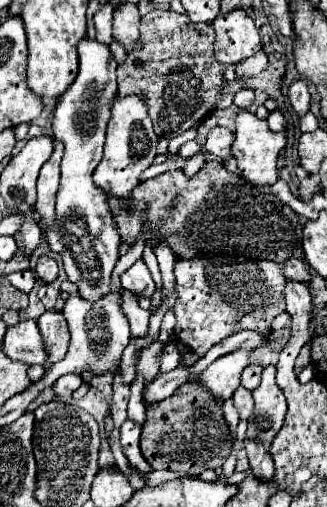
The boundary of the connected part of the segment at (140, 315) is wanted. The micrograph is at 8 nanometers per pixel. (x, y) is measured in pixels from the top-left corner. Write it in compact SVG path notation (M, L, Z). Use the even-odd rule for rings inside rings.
M122 289L122 311L130 323L130 331L132 331L132 341L136 339L144 339L148 337L148 317L150 311L142 309L138 305L138 297L132 291Z

